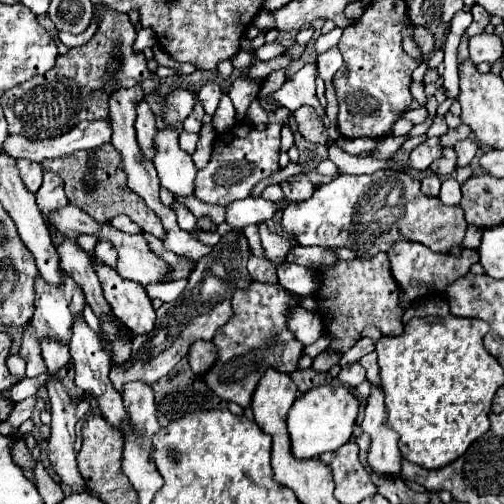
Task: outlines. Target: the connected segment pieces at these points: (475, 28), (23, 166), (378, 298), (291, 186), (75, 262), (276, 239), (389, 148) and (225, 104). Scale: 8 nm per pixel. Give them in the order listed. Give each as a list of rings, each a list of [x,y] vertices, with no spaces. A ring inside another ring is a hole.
[[[475,4],[471,8],[471,14],[473,14],[473,22],[471,26],[467,28],[467,34],[469,36],[475,36],[475,34],[481,34],[485,30],[485,26],[489,24],[489,14],[485,12],[485,8],[481,8],[479,4]]]
[[[17,160],[17,168],[19,168],[19,176],[25,184],[25,188],[29,192],[37,192],[41,186],[41,166],[37,162],[31,160]]]
[[[379,252],[369,260],[339,260],[337,266],[315,272],[323,280],[317,300],[325,332],[333,338],[329,350],[345,354],[357,342],[357,338],[361,338],[361,332],[367,326],[377,326],[387,336],[397,336],[403,332],[403,308],[399,300],[401,290],[391,276],[385,252]]]
[[[299,174],[299,176],[289,176],[283,184],[281,184],[285,198],[289,202],[301,202],[305,198],[311,198],[315,192],[315,186],[311,184],[307,174]]]
[[[65,238],[57,246],[57,252],[61,258],[61,270],[65,274],[69,274],[83,288],[87,304],[93,308],[93,312],[97,316],[109,314],[111,308],[109,308],[107,300],[103,298],[101,282],[93,270],[89,254],[77,246],[77,240],[71,240],[71,238]]]
[[[259,224],[259,234],[261,234],[261,246],[263,246],[263,252],[265,252],[265,258],[271,260],[271,262],[283,260],[287,256],[287,252],[297,244],[295,240],[291,240],[287,236],[269,232],[269,228],[265,224]]]
[[[408,135],[399,137],[386,137],[372,152],[371,157],[378,160],[391,159],[403,143],[409,138]]]
[[[223,96],[219,102],[219,108],[217,112],[213,114],[213,128],[219,132],[219,134],[225,134],[233,128],[235,124],[235,108],[233,108],[233,102]]]

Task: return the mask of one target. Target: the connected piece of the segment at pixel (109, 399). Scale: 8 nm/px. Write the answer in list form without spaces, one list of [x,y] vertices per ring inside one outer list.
[[[77,316],[77,320],[73,320],[73,328],[71,328],[71,340],[69,340],[69,348],[71,348],[71,366],[75,370],[75,384],[91,394],[101,410],[101,416],[113,424],[117,430],[121,430],[121,424],[125,420],[129,420],[125,408],[123,408],[123,400],[121,394],[113,388],[111,380],[109,380],[109,370],[111,370],[111,358],[105,352],[99,336],[87,326],[87,322],[83,320],[83,316]]]

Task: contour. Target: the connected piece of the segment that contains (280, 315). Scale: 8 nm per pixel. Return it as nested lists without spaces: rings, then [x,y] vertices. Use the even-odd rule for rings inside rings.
[[[251,282],[249,288],[237,290],[231,308],[233,316],[225,326],[217,330],[217,352],[219,358],[213,368],[203,376],[203,382],[223,400],[235,402],[243,408],[251,404],[251,396],[265,372],[275,368],[279,372],[291,374],[297,370],[297,362],[303,356],[305,346],[287,328],[287,314],[299,306],[297,296],[291,296],[281,284]],[[237,316],[243,318],[237,318]],[[247,348],[247,356],[245,356]]]

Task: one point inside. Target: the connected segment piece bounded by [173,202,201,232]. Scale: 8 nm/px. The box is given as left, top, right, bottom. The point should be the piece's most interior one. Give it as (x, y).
(187, 221)

